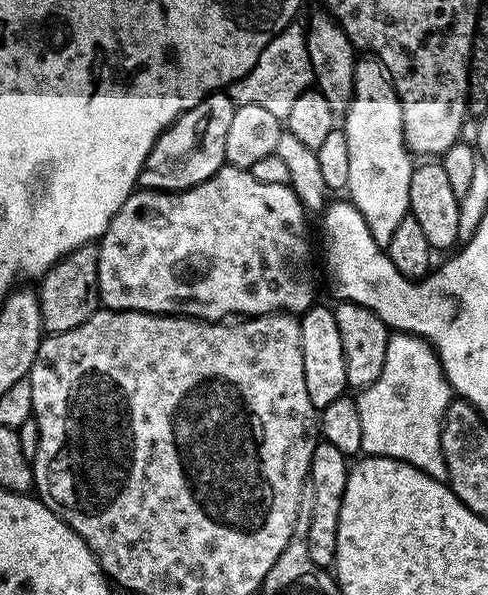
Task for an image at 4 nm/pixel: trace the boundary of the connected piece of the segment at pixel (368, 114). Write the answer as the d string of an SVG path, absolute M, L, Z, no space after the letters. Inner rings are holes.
M373 56L357 59L354 95L346 109L344 121L348 136L348 198L360 216L364 216L364 224L368 224L372 240L384 248L388 240L392 240L400 220L409 215L408 188L412 184L415 163L404 140L404 120L398 94L385 68Z

